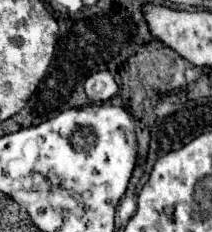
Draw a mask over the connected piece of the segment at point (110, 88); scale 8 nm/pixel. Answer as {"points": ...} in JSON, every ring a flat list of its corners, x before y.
{"points":[[94,72,84,82,84,90,92,102,106,102,118,94,118,84,110,72]]}

